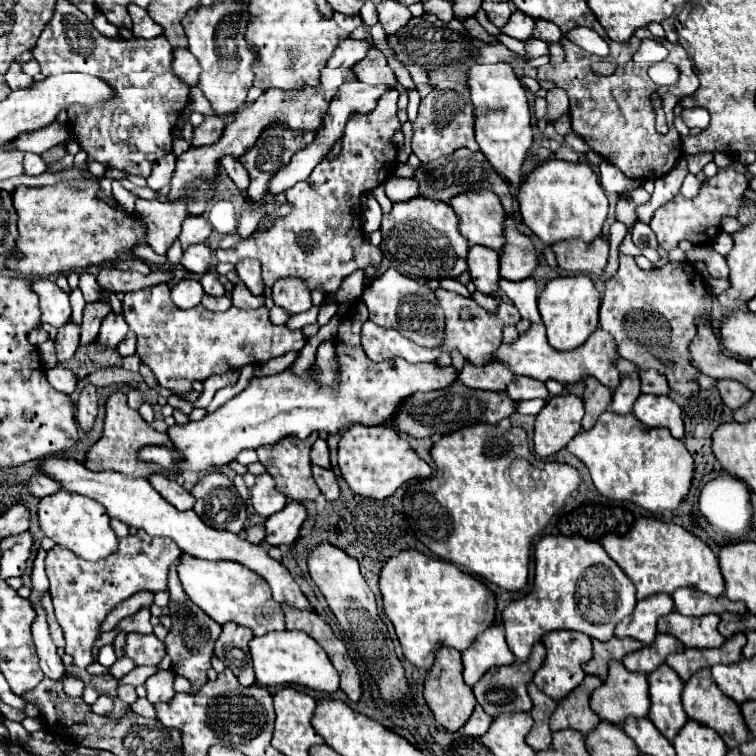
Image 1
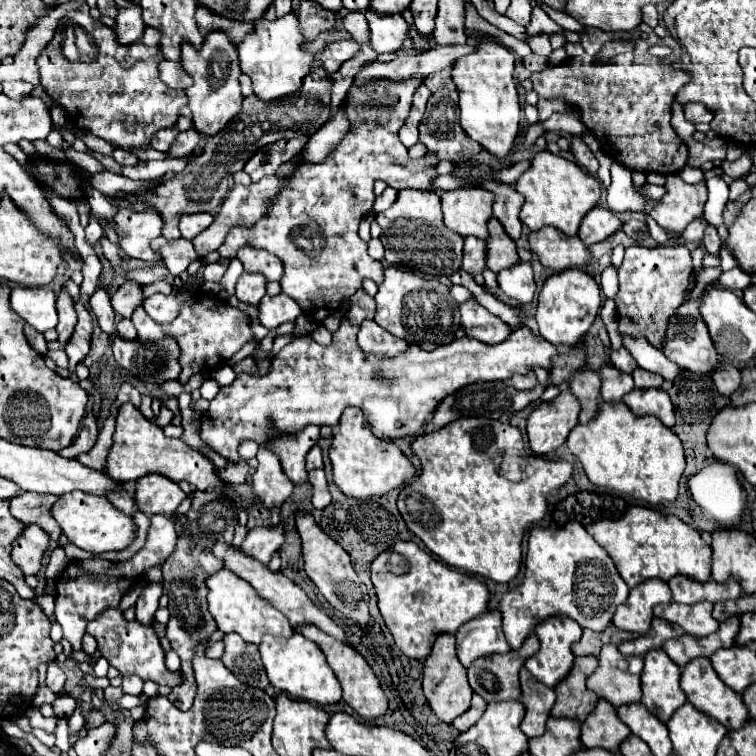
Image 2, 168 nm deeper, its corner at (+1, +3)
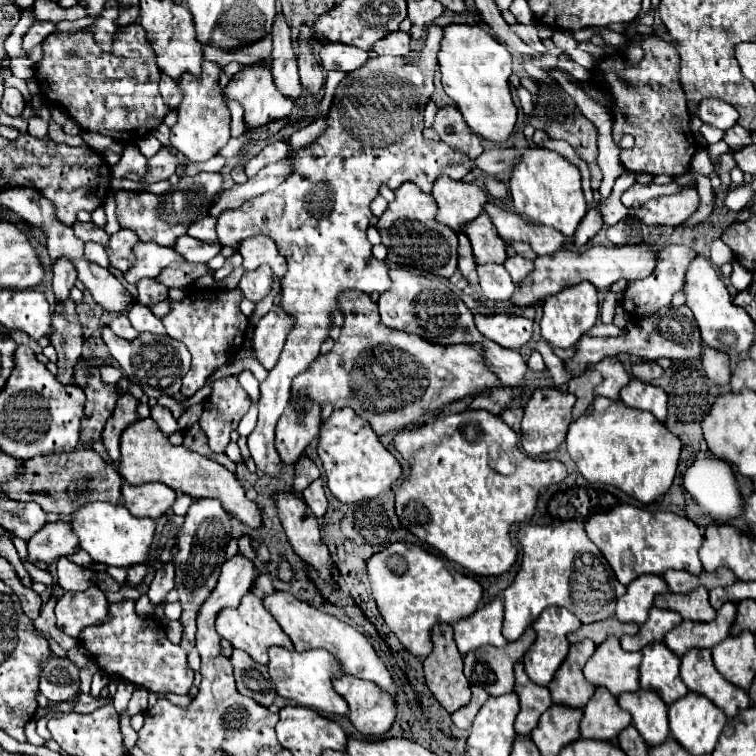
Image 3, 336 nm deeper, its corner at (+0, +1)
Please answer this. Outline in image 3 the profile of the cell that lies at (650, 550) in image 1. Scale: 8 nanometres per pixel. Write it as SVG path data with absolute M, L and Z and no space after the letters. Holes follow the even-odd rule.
M621 504L609 512L589 516L585 522L585 532L589 540L603 552L615 576L625 586L641 574L663 574L669 568L687 570L691 574L701 574L703 570L697 556L703 542L699 528L685 516L673 512L649 512L631 504Z

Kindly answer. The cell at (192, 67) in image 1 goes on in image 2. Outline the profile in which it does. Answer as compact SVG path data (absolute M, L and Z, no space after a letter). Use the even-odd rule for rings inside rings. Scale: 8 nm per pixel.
M164 60L160 66L160 78L170 86L170 88L180 88L186 90L192 84L192 78L188 76L188 72L184 70L184 66L180 62L168 62Z

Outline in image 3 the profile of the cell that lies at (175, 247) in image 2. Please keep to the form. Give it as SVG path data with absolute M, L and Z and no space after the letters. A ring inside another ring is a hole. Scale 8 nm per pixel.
M137 242L133 246L135 262L125 272L125 280L129 284L137 284L141 278L157 278L165 266L181 260L181 256L173 248L157 246L153 242Z

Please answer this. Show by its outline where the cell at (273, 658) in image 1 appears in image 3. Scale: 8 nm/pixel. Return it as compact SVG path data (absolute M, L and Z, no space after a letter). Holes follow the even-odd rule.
M279 646L269 648L269 674L277 686L277 694L291 700L293 704L307 706L325 714L347 716L347 702L333 690L333 680L339 676L337 660L325 650L307 650L305 654L295 654L295 650L285 650Z

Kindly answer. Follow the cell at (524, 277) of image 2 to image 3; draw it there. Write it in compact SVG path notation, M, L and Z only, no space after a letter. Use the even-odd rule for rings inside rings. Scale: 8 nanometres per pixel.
M515 254L515 256L507 258L503 266L507 268L507 272L511 274L511 278L513 278L513 282L515 282L515 284L517 284L521 278L525 278L527 274L531 274L531 272L533 272L533 260L527 260L527 258L519 256L519 254Z

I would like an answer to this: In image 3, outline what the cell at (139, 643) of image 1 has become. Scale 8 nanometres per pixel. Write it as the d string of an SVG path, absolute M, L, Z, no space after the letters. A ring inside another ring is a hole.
M131 598L111 604L109 612L113 614L111 622L103 626L89 626L79 636L83 648L93 656L99 670L111 678L127 680L151 692L187 694L193 686L193 670L187 664L187 652L169 642L163 626L151 618L137 616L135 600Z

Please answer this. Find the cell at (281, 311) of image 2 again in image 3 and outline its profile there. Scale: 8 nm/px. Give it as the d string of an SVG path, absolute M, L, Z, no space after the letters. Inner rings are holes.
M273 306L253 330L253 352L265 370L271 370L277 364L285 334L289 334L289 318L285 318L285 312L281 312L279 306Z

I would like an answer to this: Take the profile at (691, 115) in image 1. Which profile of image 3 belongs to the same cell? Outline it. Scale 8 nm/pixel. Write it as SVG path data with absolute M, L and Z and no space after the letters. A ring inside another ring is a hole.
M719 98L701 100L695 116L699 116L705 124L711 124L711 126L721 128L721 130L733 128L739 120L737 110L733 106L729 106L727 102L721 102Z

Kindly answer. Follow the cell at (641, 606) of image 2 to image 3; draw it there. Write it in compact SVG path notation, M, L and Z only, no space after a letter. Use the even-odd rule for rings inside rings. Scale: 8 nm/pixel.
M645 574L635 578L627 586L627 592L617 600L617 612L615 612L617 620L643 624L647 620L655 596L665 592L667 592L667 582L663 580L663 576Z

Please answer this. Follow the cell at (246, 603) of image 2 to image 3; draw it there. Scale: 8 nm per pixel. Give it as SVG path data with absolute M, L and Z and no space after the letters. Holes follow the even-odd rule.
M251 592L245 594L245 598L241 600L241 604L237 608L225 608L219 616L217 616L217 632L221 638L225 638L227 642L233 644L233 648L245 650L255 662L259 664L269 664L269 656L267 650L271 646L283 646L287 650L293 650L293 644L289 640L289 636L281 630L279 622L273 618L273 614L263 606L263 600L259 600L257 596L253 596Z

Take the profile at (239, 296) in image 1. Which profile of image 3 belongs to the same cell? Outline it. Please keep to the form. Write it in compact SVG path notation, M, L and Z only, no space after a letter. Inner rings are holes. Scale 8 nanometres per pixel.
M261 266L253 272L243 274L239 282L239 290L247 300L259 302L271 292L271 278L273 278L273 272L269 270L269 266Z

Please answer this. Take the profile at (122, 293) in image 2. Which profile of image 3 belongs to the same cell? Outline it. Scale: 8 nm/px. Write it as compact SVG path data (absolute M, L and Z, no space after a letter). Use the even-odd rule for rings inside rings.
M145 278L137 284L137 300L139 304L145 304L145 306L151 306L151 304L157 304L157 302L163 302L169 298L169 288L161 282L155 282L151 278Z

